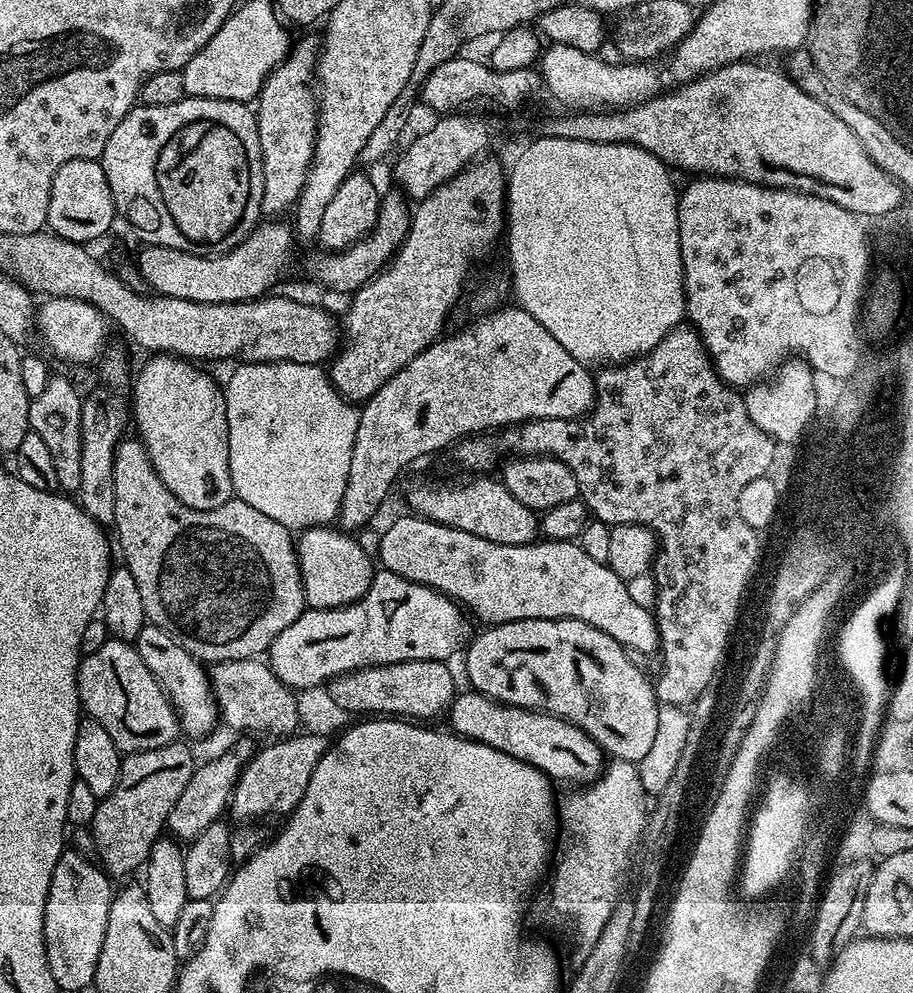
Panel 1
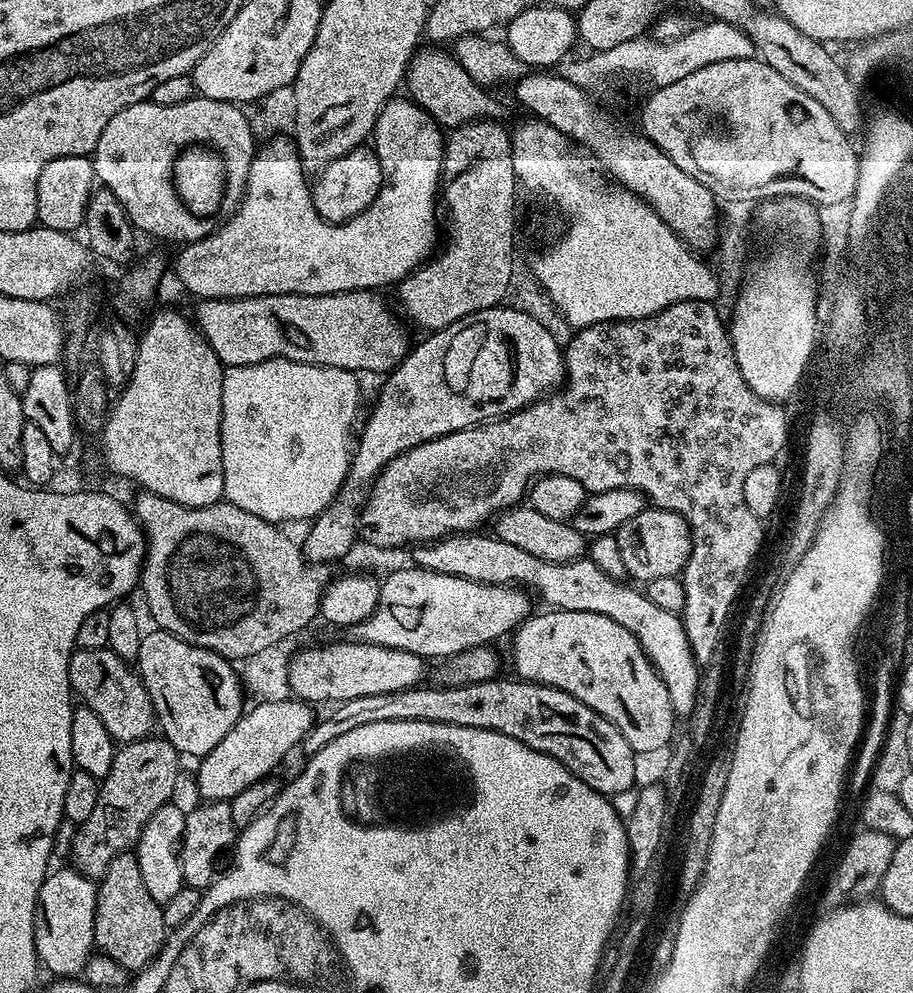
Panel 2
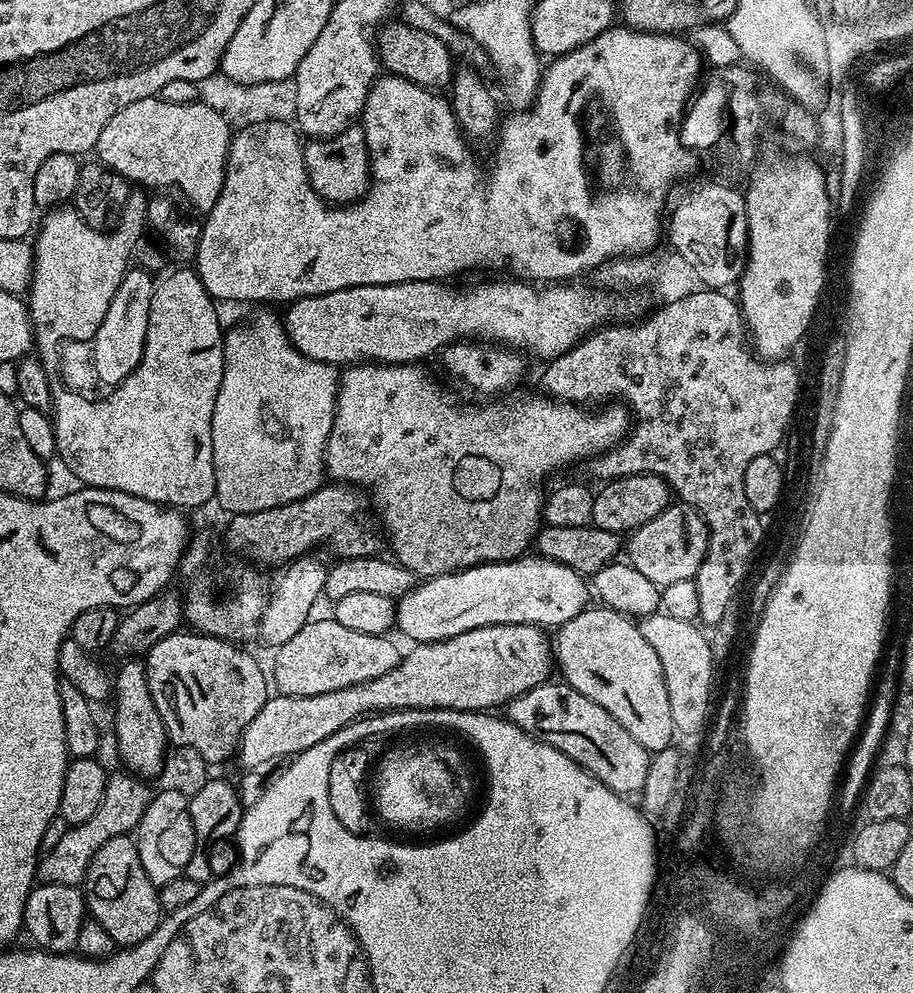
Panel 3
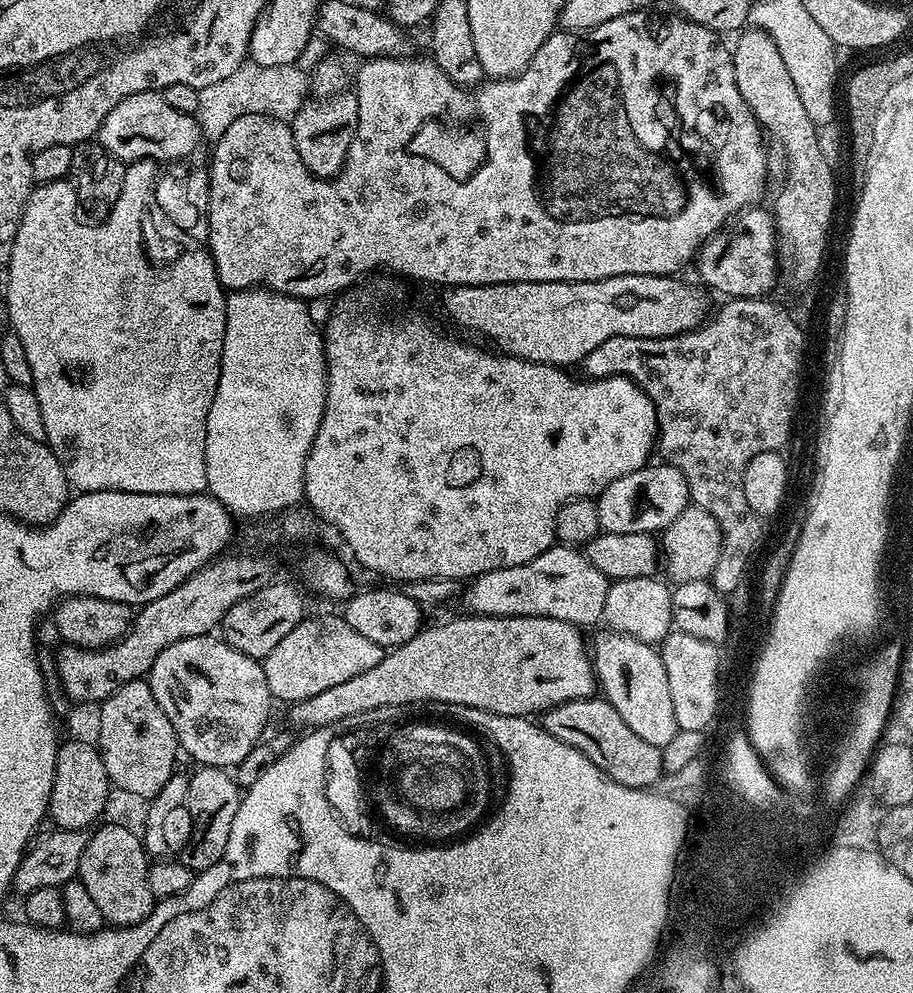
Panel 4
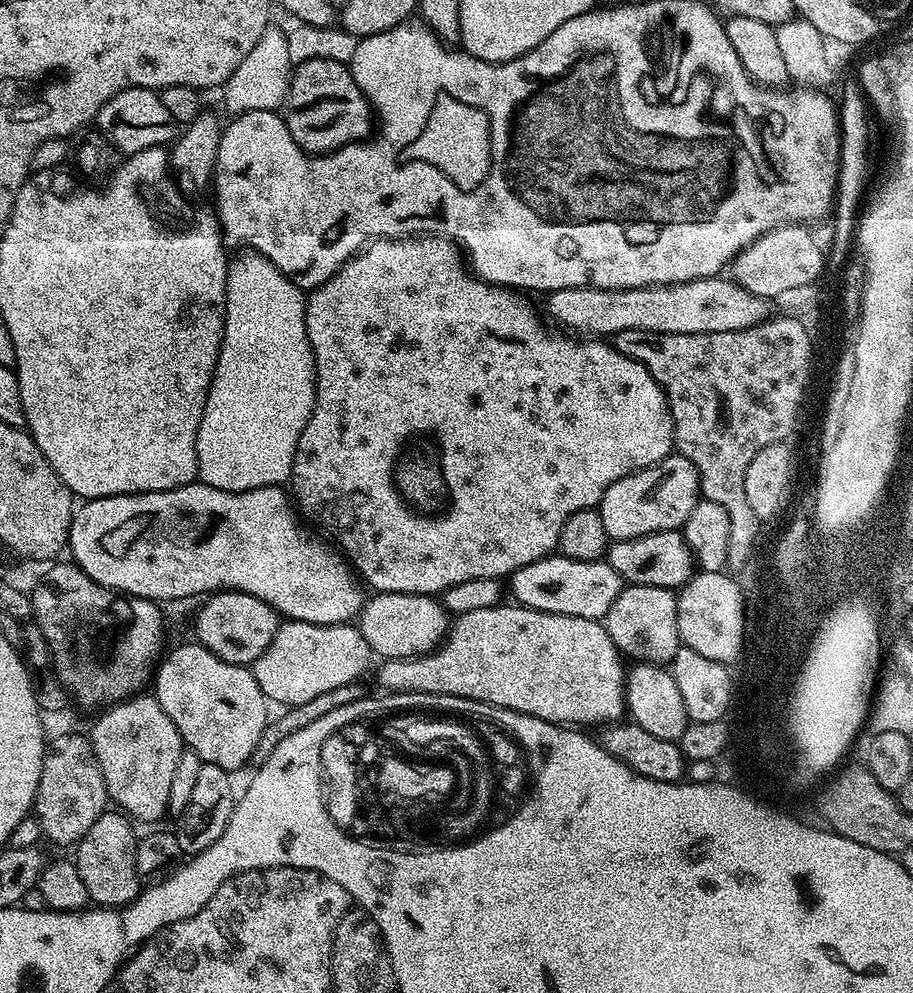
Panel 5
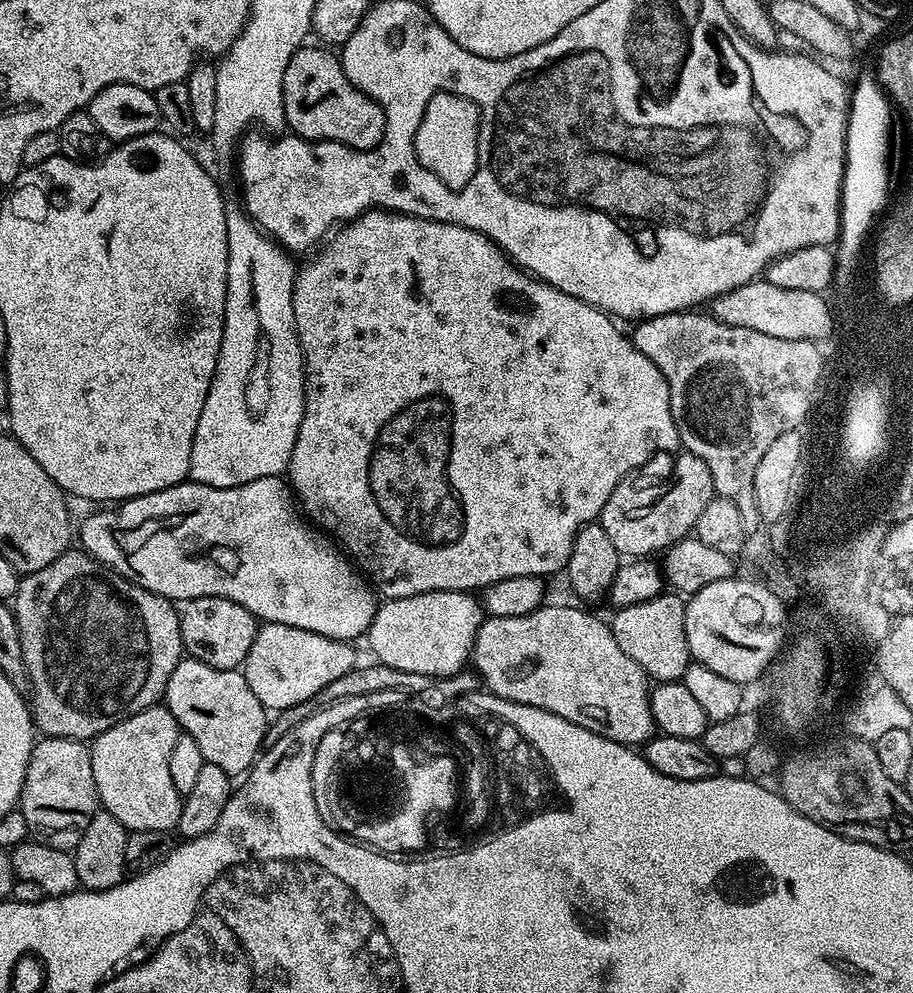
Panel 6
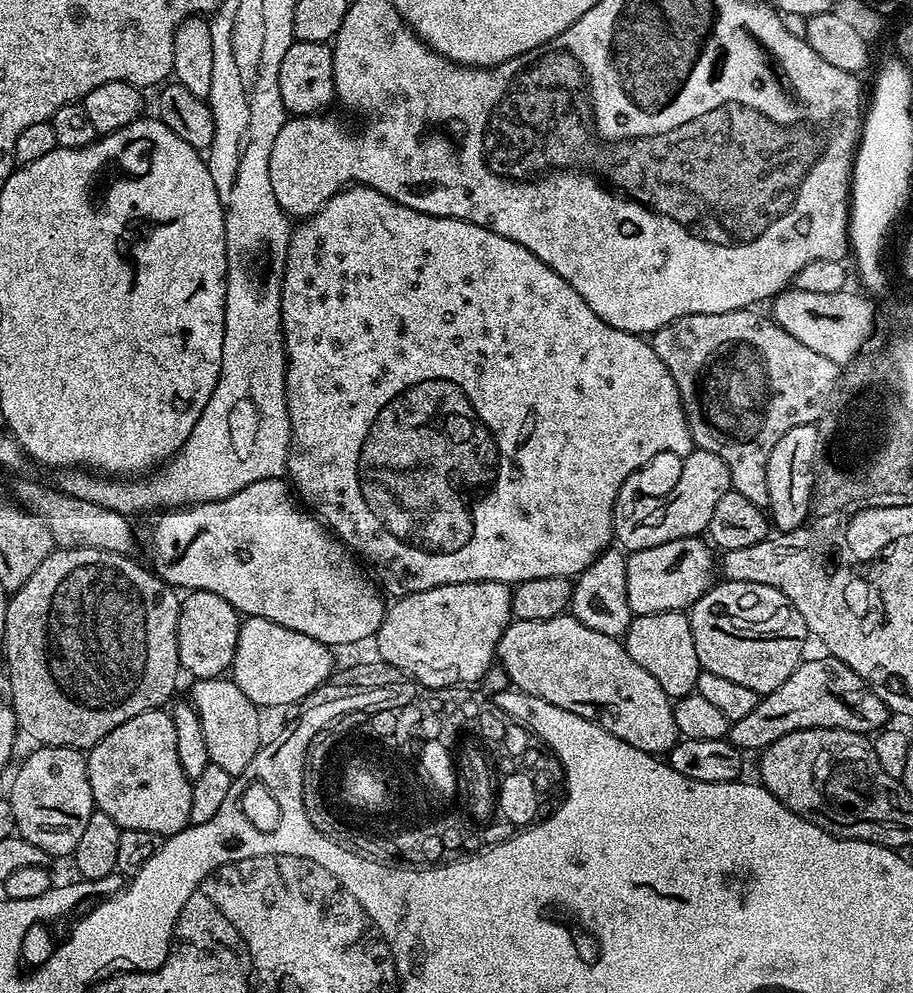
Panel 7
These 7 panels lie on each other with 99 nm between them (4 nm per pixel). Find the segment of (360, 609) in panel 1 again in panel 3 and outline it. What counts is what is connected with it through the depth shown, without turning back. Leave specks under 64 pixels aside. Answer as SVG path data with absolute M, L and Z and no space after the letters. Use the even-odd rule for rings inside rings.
M525 554L519 560L503 560L501 564L476 564L473 568L421 579L415 588L395 601L395 627L398 632L400 628L401 634L409 636L416 644L438 642L454 638L454 634L466 634L466 630L499 624L534 624L552 630L582 614L589 604L590 584L580 573L570 570L570 566L562 566L562 562L548 560L545 556Z

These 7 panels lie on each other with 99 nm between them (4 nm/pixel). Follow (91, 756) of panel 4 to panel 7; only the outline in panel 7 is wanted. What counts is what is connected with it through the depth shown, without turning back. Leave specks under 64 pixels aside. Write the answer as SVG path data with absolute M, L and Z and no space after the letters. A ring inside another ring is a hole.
M36 746L33 749L21 762L12 780L12 793L6 796L14 810L17 833L26 842L34 842L50 858L71 857L96 808L85 753L78 748Z

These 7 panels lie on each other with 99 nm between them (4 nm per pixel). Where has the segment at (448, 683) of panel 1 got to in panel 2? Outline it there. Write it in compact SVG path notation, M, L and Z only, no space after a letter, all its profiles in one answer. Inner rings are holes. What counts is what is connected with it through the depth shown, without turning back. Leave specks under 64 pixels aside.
M355 638L337 644L320 644L317 648L301 647L289 662L289 686L295 699L309 705L363 698L366 694L390 694L415 688L424 676L425 657L406 650L394 650L377 644L361 644Z

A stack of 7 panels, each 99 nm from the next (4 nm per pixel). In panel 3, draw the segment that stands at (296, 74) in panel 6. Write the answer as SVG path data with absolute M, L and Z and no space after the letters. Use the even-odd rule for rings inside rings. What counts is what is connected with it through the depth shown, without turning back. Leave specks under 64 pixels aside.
M349 126L336 136L309 139L304 144L304 169L312 189L333 205L343 206L361 200L370 183L368 147L363 127Z

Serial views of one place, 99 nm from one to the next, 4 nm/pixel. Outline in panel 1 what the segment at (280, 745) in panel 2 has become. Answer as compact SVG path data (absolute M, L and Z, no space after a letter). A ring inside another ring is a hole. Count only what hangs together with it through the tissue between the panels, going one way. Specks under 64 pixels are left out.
M239 742L220 758L201 763L192 773L190 782L186 782L186 790L182 790L178 802L174 802L174 810L170 810L168 815L167 831L177 841L191 842L194 838L198 838L198 834L202 834L202 830L206 830L206 826L217 823L223 817L220 815L229 807L240 771L253 755L254 748L245 742Z

